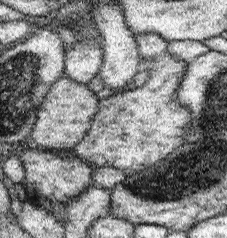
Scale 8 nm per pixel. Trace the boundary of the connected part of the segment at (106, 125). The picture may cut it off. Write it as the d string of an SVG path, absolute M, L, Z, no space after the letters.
M166 51L150 63L148 79L142 87L132 88L124 93L114 93L106 99L99 100L98 111L92 118L87 134L74 147L80 159L88 164L94 163L97 167L114 166L129 176L153 166L184 143L184 132L190 126L192 115L190 109L178 103L174 92L180 86L180 80L184 79L184 70L188 62L170 57L170 53Z

